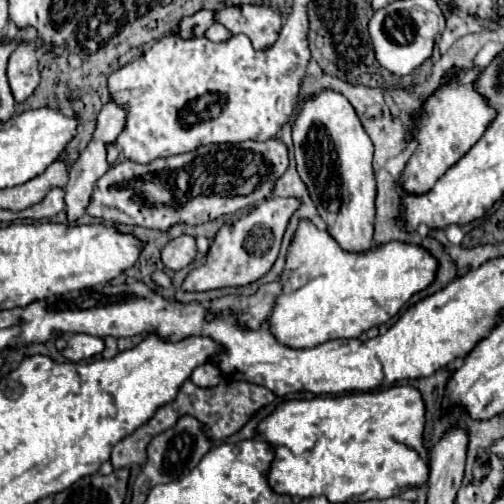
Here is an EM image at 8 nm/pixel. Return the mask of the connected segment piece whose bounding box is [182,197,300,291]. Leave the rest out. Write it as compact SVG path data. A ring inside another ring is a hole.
M272 197L254 207L240 221L220 227L206 253L206 263L192 269L186 275L182 291L210 291L222 287L238 287L260 279L274 265L282 243L282 235L288 227L290 217L298 207L300 207L298 197Z

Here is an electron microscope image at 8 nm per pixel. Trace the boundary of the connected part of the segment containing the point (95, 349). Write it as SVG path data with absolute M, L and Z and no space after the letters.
M70 335L66 347L62 349L62 355L68 361L82 361L82 359L90 359L94 355L100 355L104 349L104 341L100 337L92 337L92 335Z

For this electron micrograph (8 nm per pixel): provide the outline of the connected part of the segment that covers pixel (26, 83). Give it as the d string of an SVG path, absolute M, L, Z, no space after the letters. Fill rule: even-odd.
M22 43L10 55L8 81L16 103L26 101L38 87L40 73L38 73L38 59L34 51L36 51L34 43Z

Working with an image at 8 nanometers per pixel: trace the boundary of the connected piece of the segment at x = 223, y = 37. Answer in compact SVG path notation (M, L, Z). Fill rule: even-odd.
M216 23L216 25L212 25L212 27L206 31L206 37L208 37L210 41L220 43L220 41L228 41L228 37L232 37L232 33L230 33L228 29L224 29L224 25Z

